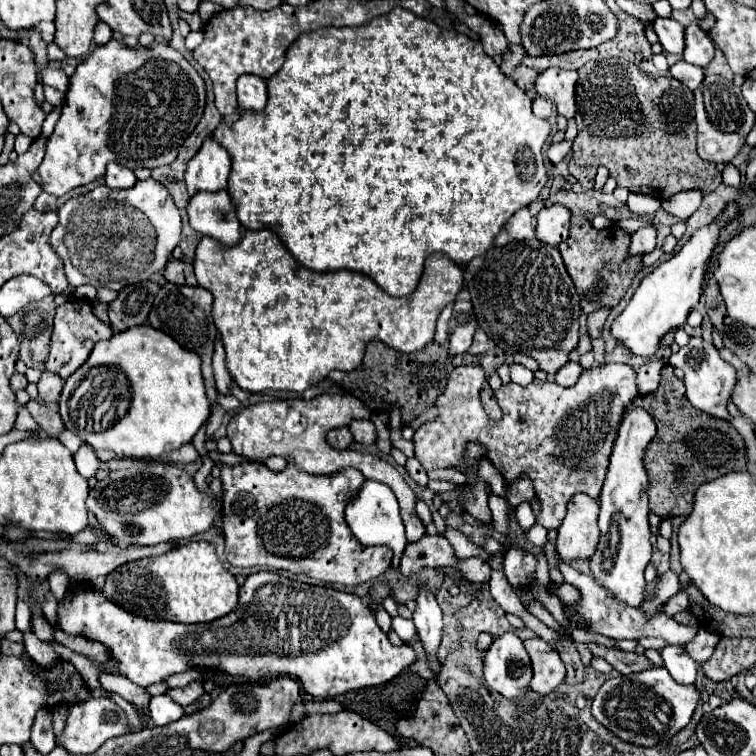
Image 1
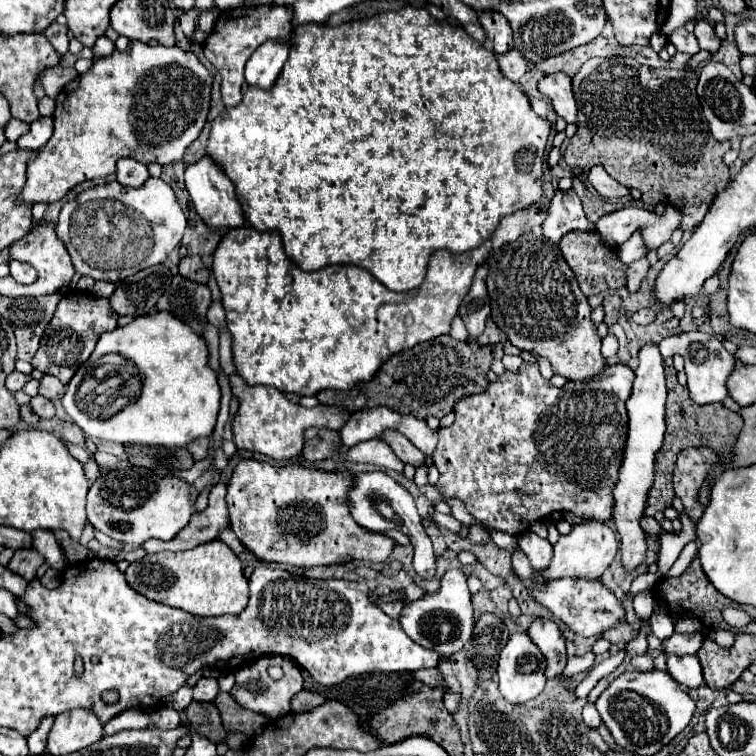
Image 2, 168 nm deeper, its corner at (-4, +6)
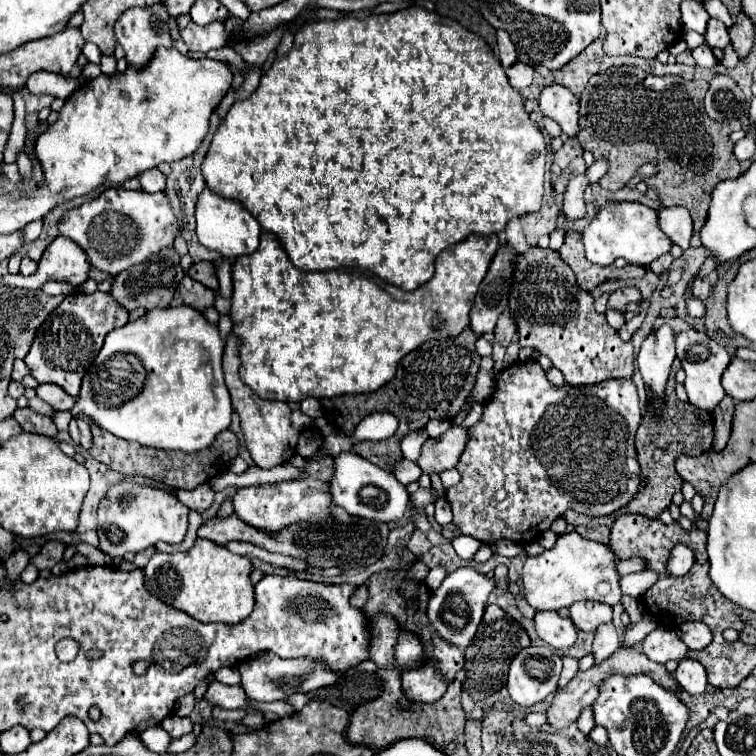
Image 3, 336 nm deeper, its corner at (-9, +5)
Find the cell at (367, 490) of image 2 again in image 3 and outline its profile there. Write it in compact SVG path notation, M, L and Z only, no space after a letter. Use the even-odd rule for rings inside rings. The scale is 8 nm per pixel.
M340 452L334 458L334 474L328 482L332 504L344 508L352 516L362 516L370 520L392 522L404 516L404 510L410 502L406 486L396 480L394 474L374 466L366 458L358 456L356 452Z

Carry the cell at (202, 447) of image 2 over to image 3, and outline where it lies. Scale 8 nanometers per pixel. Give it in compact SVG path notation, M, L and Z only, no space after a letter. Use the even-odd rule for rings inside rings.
M90 420L90 426L92 426L92 448L90 448L90 454L98 462L110 466L116 472L122 472L124 476L146 476L146 478L162 482L166 486L184 488L184 490L194 490L196 486L208 482L210 478L228 472L230 462L238 456L238 450L240 450L240 442L230 430L220 434L210 448L204 448L198 454L184 454L184 452L152 450L152 448L140 446L136 442L120 440L114 434L110 434L110 432L102 430L100 426L96 426L92 420Z

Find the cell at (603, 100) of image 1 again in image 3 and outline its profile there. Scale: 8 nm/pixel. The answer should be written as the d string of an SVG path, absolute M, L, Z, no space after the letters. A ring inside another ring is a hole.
M618 66L612 70L606 70L604 74L598 74L588 82L586 90L580 96L580 132L578 140L584 150L590 150L594 158L608 158L612 162L612 170L604 182L600 182L606 190L620 190L624 188L634 172L646 164L658 164L660 172L654 178L648 178L646 184L652 186L660 194L660 202L670 206L684 206L692 220L694 220L694 234L692 234L692 248L702 246L700 242L700 230L708 216L710 196L718 182L726 178L736 178L742 174L740 162L732 154L734 144L728 140L730 132L740 130L740 120L732 118L732 122L716 122L704 112L704 92L708 90L708 82L704 80L692 80L686 82L682 76L652 76L646 74L638 66Z

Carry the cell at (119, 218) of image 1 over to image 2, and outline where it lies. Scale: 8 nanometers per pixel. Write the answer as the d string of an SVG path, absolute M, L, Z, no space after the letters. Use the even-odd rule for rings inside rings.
M149 177L145 185L131 189L129 203L117 199L93 199L87 203L67 201L57 221L57 237L65 243L73 267L81 275L117 283L145 267L165 261L165 257L181 243L187 217L173 189L157 177Z

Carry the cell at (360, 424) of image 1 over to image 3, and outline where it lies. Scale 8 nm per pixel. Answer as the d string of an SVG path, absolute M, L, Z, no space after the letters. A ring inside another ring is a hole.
M452 426L440 438L426 440L426 444L422 446L422 454L418 458L422 472L432 474L454 468L466 442L468 442L468 428L464 426Z

